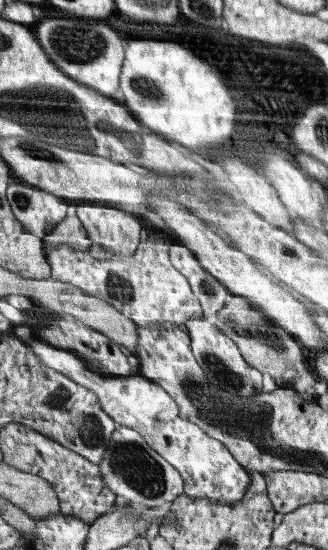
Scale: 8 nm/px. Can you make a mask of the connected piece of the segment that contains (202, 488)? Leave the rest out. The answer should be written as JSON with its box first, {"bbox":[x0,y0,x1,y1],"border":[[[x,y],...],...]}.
{"bbox":[25,337,252,504],"border":[[[30,337],[25,341],[38,354],[40,363],[56,371],[64,372],[76,383],[94,391],[104,411],[112,416],[118,426],[138,430],[160,455],[164,456],[183,476],[185,494],[192,498],[208,498],[214,504],[236,504],[246,498],[252,477],[239,460],[232,455],[227,444],[214,439],[200,426],[185,420],[180,413],[175,397],[168,394],[159,384],[135,373],[131,376],[100,375],[90,370],[80,357],[58,349],[54,345]]]}

